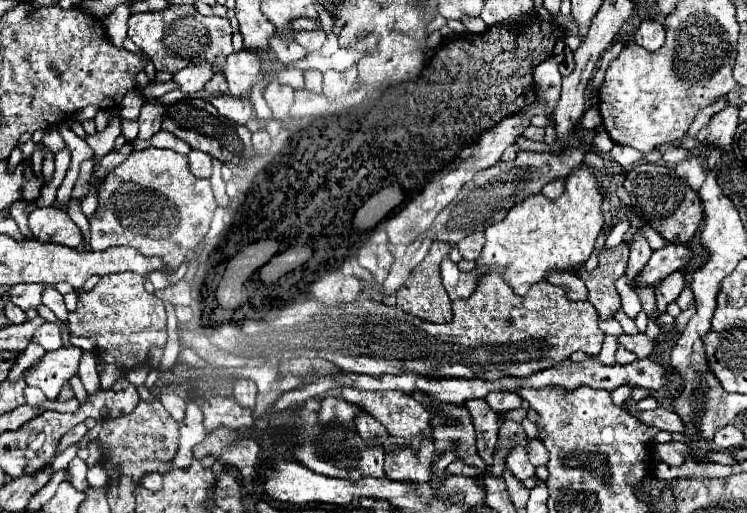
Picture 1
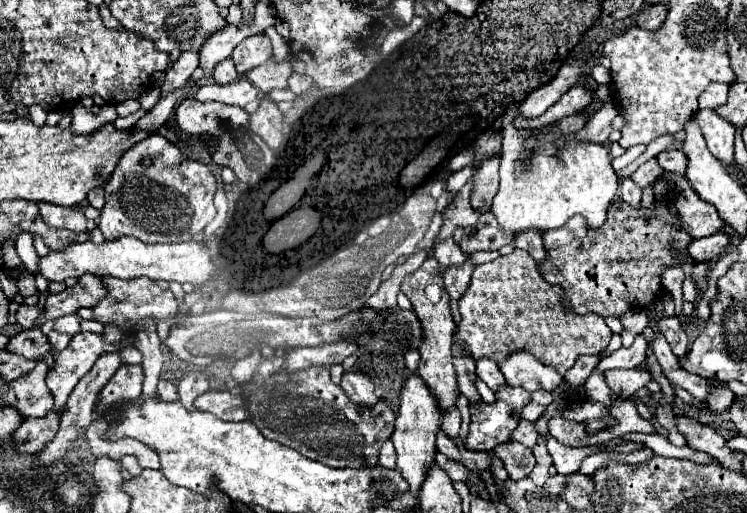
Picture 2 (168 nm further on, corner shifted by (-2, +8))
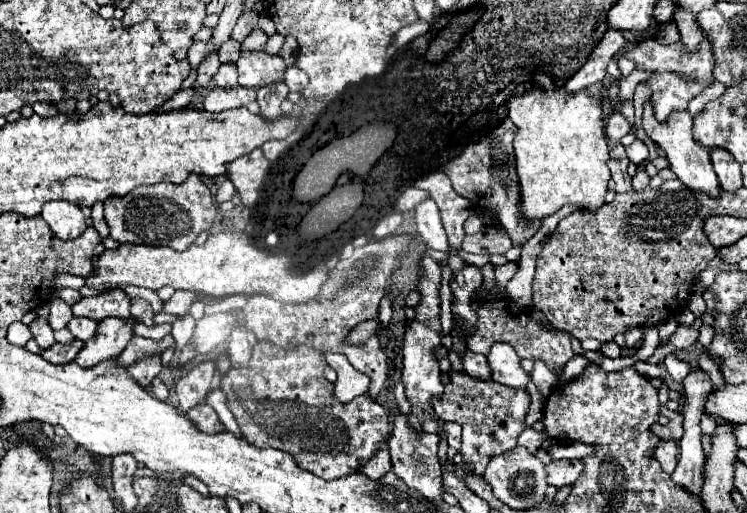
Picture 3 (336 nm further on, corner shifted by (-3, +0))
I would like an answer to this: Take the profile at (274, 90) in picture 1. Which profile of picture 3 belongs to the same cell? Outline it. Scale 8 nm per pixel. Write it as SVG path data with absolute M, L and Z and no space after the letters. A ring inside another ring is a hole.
M245 52L235 62L239 70L239 86L263 88L283 80L287 64L281 56L271 56L267 52Z

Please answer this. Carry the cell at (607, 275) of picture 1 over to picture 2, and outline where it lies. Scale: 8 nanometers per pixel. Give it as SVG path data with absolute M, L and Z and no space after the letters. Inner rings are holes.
M616 198L616 202L608 206L608 218L600 228L588 230L584 218L574 216L564 226L548 230L542 240L544 248L548 248L548 258L538 264L538 270L548 284L562 288L564 310L620 318L630 310L646 310L650 302L662 296L664 268L678 266L670 250L678 248L678 252L688 258L686 248L694 238L682 230L676 212L668 210L664 202L654 200L652 208L644 210Z

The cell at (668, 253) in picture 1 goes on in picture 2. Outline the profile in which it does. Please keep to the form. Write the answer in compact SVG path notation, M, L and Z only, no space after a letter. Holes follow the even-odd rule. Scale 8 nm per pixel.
M724 232L706 236L706 238L698 238L688 246L688 254L692 256L694 262L708 262L716 256L720 256L730 244L730 236Z

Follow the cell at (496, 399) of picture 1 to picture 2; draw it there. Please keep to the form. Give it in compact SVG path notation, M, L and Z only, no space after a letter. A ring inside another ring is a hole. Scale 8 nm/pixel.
M480 358L480 362L476 362L476 376L484 380L490 390L498 390L498 386L506 384L504 376L498 370L498 364L492 362L490 358Z

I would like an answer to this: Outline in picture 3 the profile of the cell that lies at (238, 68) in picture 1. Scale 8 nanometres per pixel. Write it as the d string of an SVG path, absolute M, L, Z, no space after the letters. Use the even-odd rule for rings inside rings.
M253 30L253 34L249 34L243 44L241 44L241 52L251 52L251 50L265 50L265 42L267 36L263 30Z

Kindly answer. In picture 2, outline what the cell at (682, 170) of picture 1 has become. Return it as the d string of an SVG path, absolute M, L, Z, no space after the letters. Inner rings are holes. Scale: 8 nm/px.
M670 148L670 150L666 150L666 152L660 152L660 154L656 156L656 160L658 160L658 164L660 164L664 170L668 170L668 172L678 172L678 174L684 174L684 172L686 172L688 160L686 160L686 156L684 156L678 148Z

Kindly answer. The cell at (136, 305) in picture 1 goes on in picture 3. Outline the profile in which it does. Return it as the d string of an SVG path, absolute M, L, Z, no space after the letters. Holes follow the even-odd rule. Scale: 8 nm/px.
M177 290L171 300L163 302L163 312L169 312L169 314L177 314L177 316L183 316L189 312L191 308L191 302L199 298L197 292L187 292L187 290Z

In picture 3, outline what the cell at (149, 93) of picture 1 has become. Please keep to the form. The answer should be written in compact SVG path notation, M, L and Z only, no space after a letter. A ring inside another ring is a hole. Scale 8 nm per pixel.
M232 39L225 42L218 51L219 59L221 63L236 62L239 57L240 42Z

